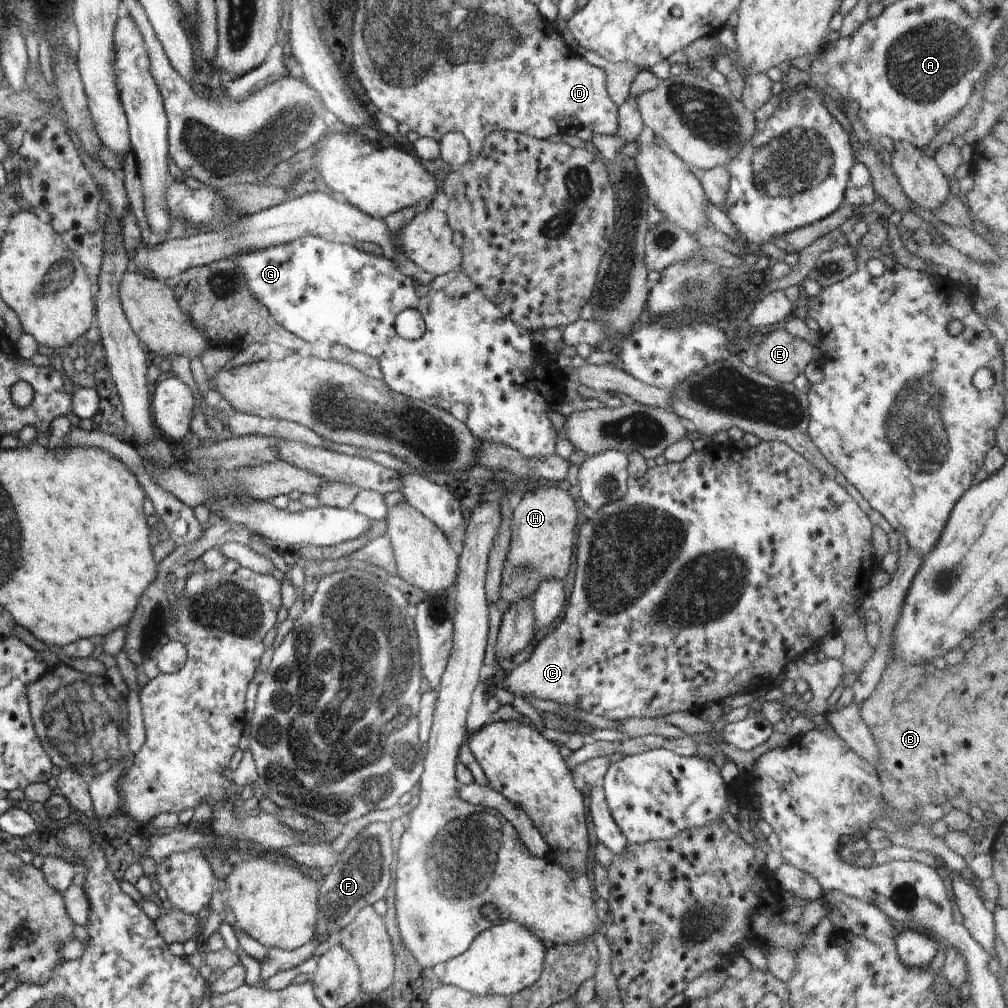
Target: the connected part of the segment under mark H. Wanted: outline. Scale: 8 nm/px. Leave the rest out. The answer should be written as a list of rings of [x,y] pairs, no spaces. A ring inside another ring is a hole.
[[[550,484],[524,491],[521,502],[513,510],[511,541],[502,571],[501,598],[511,604],[531,600],[543,580],[550,577],[564,580],[572,564],[578,518],[576,503],[563,488]]]

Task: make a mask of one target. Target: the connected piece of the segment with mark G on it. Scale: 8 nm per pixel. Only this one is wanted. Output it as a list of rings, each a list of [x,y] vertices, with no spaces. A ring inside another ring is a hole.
[[[308,235],[297,238],[288,244],[277,244],[267,246],[263,249],[246,251],[240,253],[235,260],[240,268],[240,272],[246,279],[250,292],[269,310],[269,313],[276,319],[276,322],[283,326],[287,331],[299,336],[306,342],[312,344],[344,344],[353,351],[358,351],[379,362],[379,367],[382,373],[382,380],[387,384],[388,388],[403,394],[415,401],[425,401],[431,398],[444,398],[452,405],[456,402],[462,402],[468,406],[468,417],[465,425],[470,429],[470,432],[480,441],[506,445],[521,452],[526,458],[541,457],[555,452],[554,445],[556,444],[558,432],[554,429],[554,425],[548,419],[546,409],[554,407],[564,401],[566,385],[568,380],[558,367],[555,357],[548,355],[540,350],[541,347],[536,346],[532,342],[531,330],[523,329],[516,326],[483,292],[482,289],[460,268],[448,271],[446,274],[438,275],[433,278],[429,284],[430,290],[425,297],[418,297],[414,288],[416,282],[413,277],[406,276],[400,273],[396,261],[391,261],[389,258],[376,256],[372,253],[361,251],[352,245],[345,245],[336,241],[329,241],[319,236]],[[404,309],[416,309],[424,317],[426,332],[419,338],[406,341],[395,331],[395,318]]]

